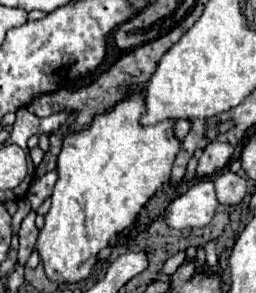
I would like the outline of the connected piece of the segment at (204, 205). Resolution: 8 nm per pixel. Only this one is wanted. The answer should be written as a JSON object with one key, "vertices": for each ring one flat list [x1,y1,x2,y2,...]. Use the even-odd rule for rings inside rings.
{"vertices":[[200,180,188,192,174,198,166,206,162,218,174,230,202,228,202,226,210,224,216,208,218,208,218,200,216,200,214,182]]}

